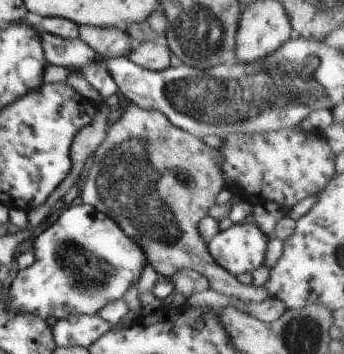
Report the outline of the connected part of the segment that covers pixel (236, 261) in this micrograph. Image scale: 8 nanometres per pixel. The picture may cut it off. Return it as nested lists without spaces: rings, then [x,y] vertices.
[[[255,223],[233,224],[212,237],[208,250],[219,265],[237,276],[264,265],[268,239]]]

